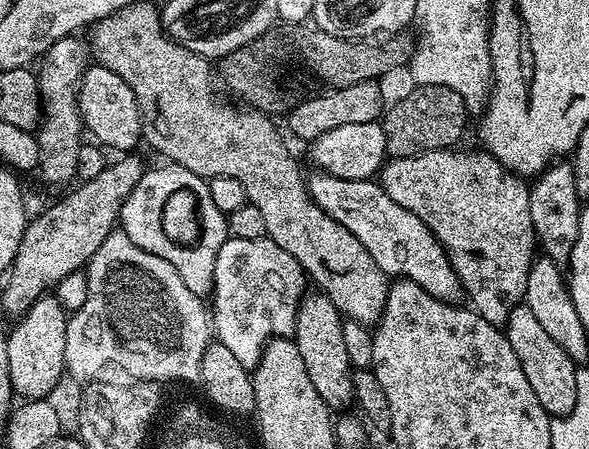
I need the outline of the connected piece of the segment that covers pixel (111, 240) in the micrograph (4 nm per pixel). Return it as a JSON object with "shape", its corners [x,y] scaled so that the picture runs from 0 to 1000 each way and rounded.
{"shape":[[[195,512],[177,530],[170,557],[156,566],[146,590],[149,664],[143,682],[129,690],[112,715],[112,768],[109,797],[117,844],[129,851],[136,837],[153,837],[173,802],[200,802],[214,811],[221,829],[241,829],[241,837],[324,837],[328,849],[340,840],[340,806],[346,780],[360,764],[360,713],[345,661],[326,655],[312,637],[306,610],[278,575],[251,566],[224,539],[212,517]]]}

